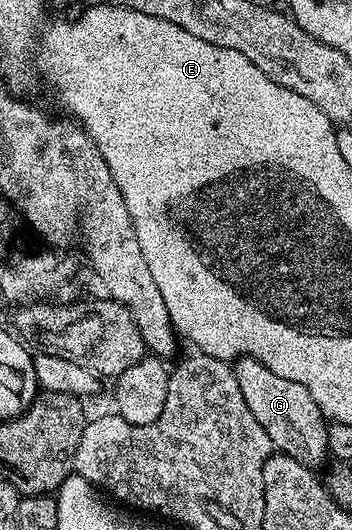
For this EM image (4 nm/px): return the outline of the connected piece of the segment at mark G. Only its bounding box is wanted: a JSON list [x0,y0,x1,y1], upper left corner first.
[233,357,329,465]

